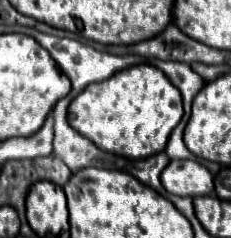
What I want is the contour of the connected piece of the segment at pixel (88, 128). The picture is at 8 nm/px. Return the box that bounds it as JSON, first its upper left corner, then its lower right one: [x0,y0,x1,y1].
[68,65,182,159]

